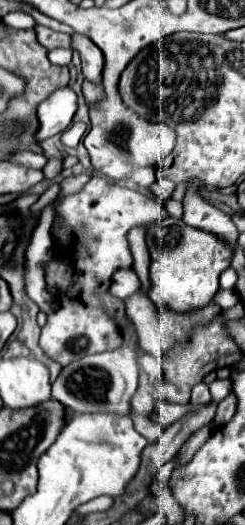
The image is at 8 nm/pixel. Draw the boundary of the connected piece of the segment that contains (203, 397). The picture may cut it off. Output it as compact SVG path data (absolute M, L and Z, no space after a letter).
M198 383L198 385L192 389L192 399L190 399L190 403L196 405L196 407L200 407L200 405L208 405L210 401L212 401L212 397L210 397L208 385L206 385L206 383Z

